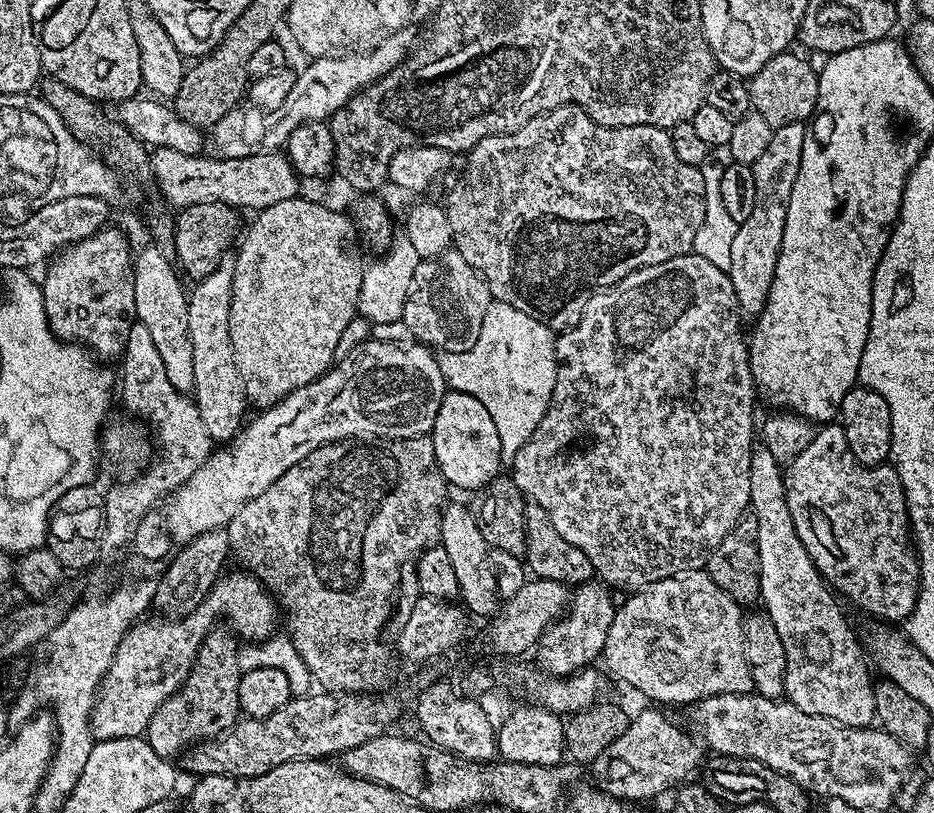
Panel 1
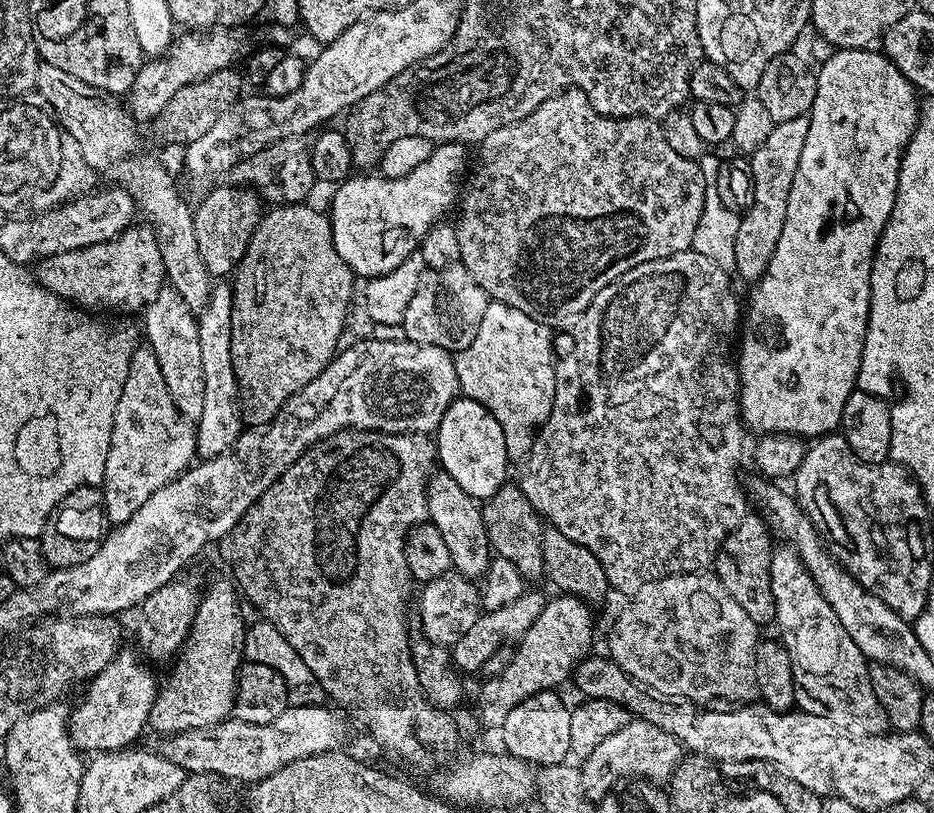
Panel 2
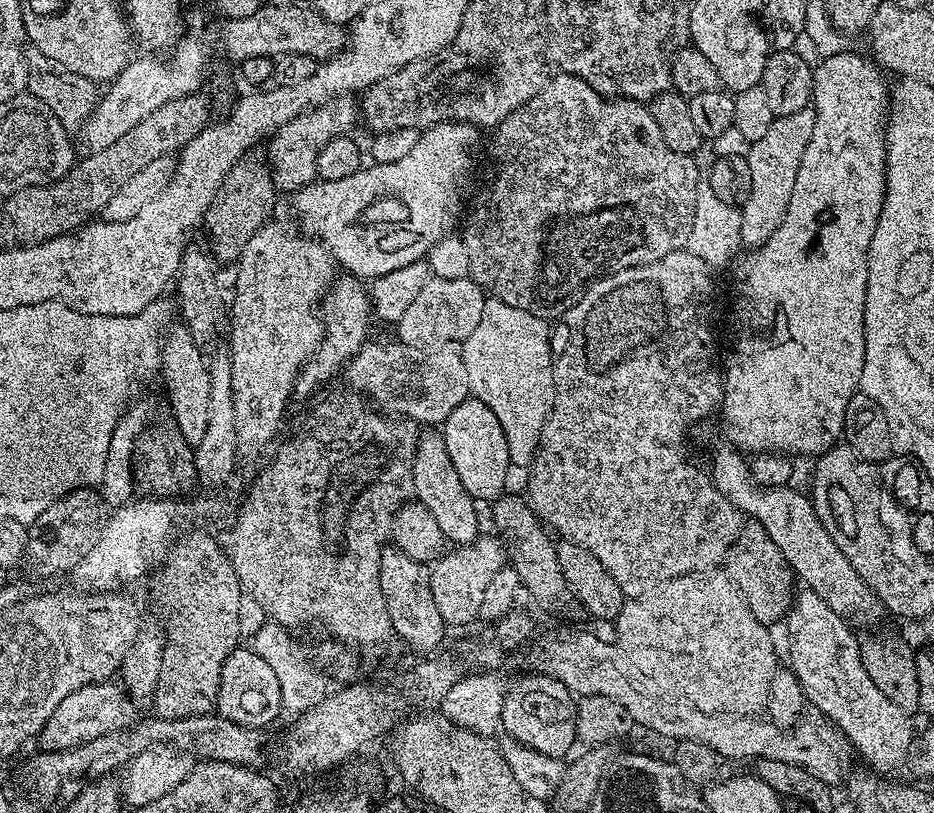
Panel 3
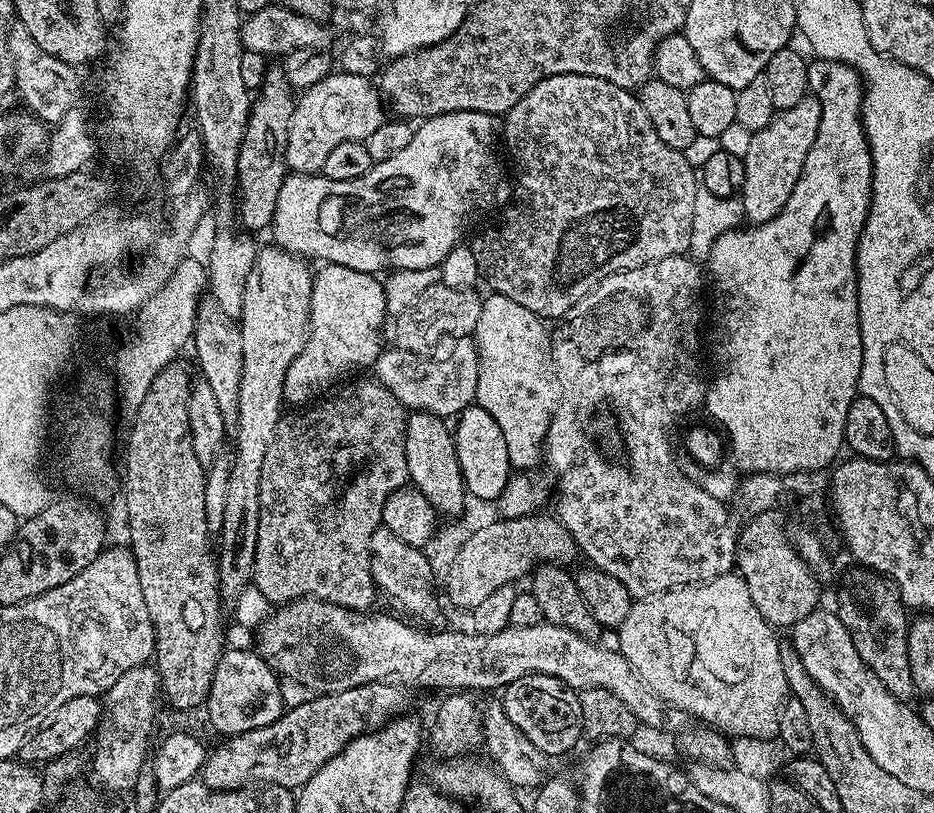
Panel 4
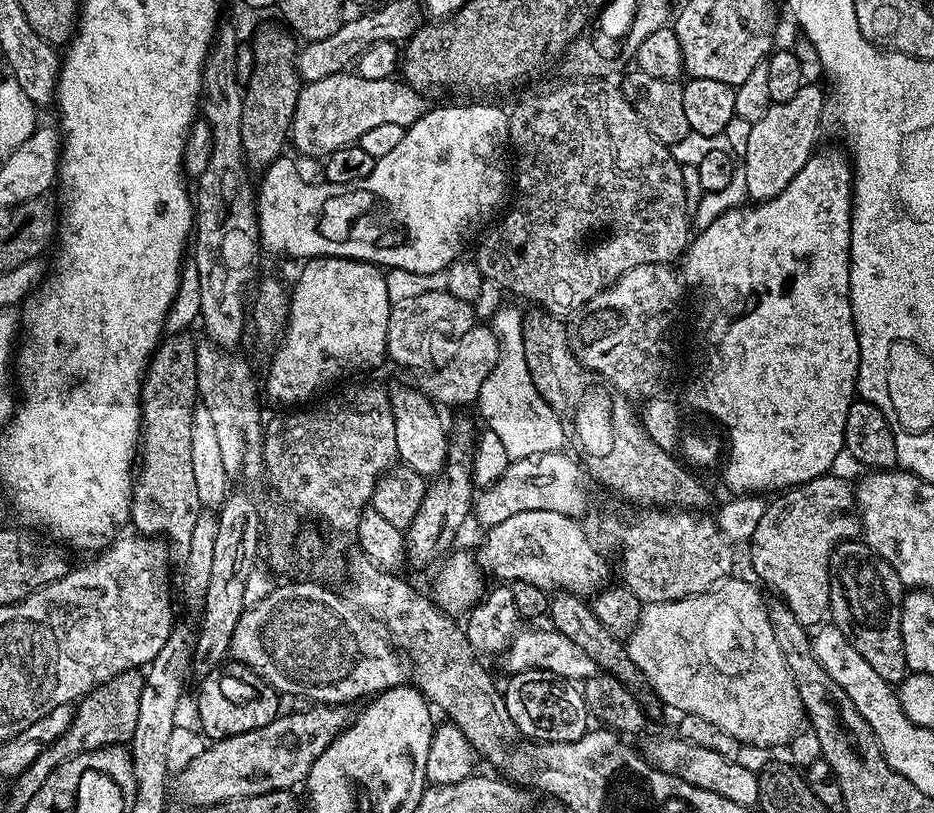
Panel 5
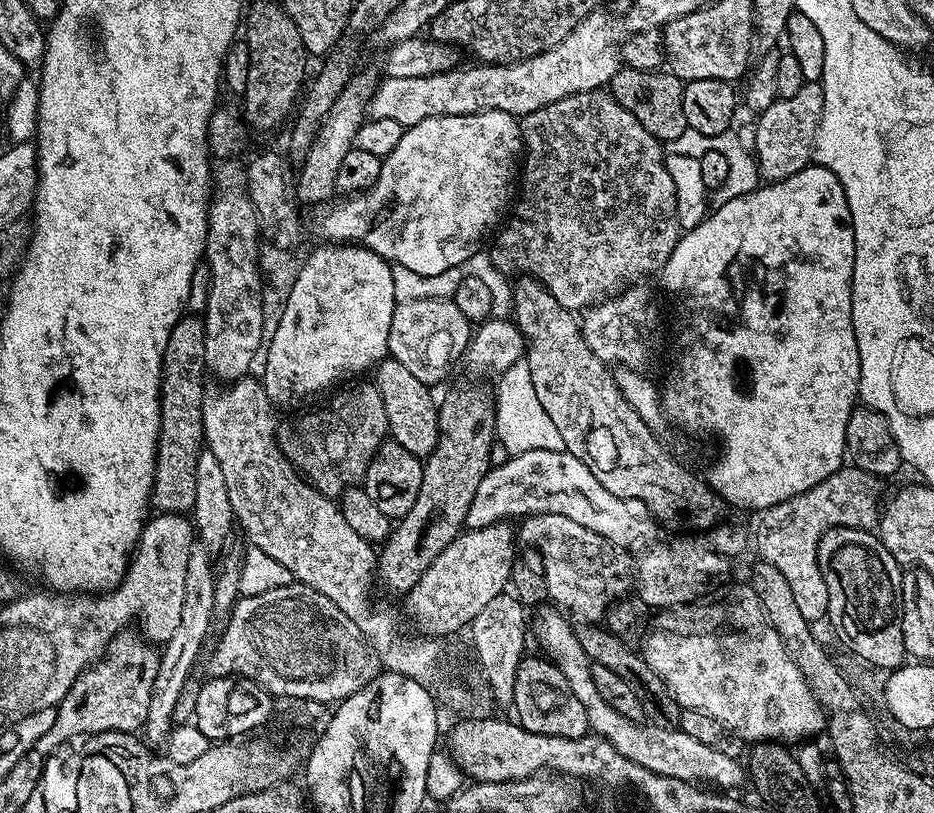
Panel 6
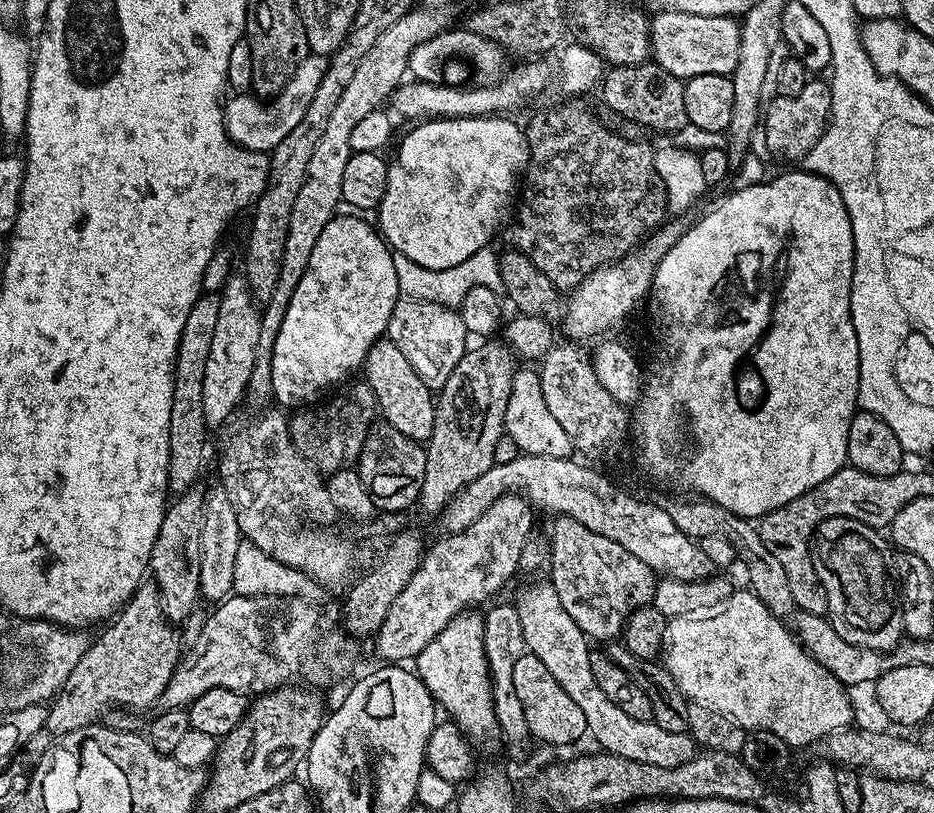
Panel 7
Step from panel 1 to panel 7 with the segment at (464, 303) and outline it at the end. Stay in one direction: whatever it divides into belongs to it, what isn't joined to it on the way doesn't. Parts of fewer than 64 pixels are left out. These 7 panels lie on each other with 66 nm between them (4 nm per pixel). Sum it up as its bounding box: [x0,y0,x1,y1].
[386,300,470,390]

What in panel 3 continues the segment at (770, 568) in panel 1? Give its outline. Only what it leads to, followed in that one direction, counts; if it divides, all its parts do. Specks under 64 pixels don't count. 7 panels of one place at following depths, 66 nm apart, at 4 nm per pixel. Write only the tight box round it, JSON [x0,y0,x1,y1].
[788,590,914,768]

